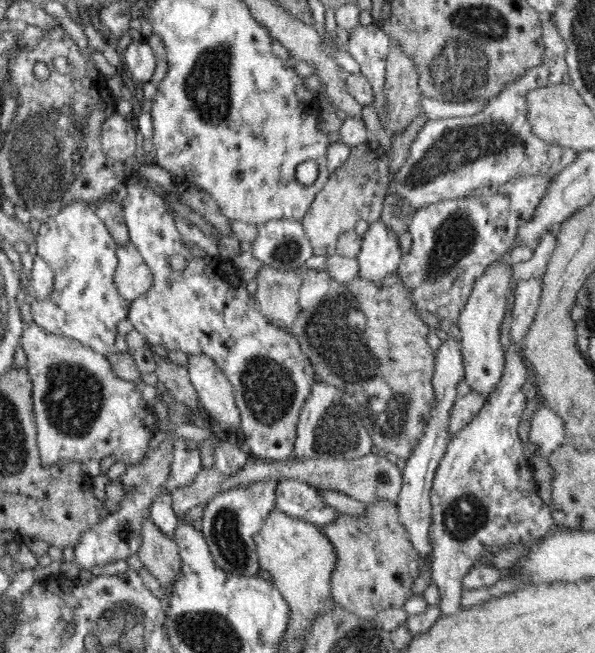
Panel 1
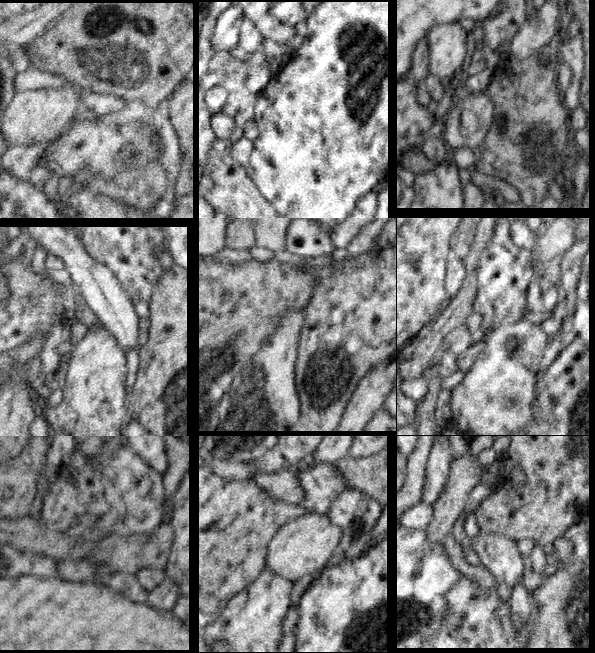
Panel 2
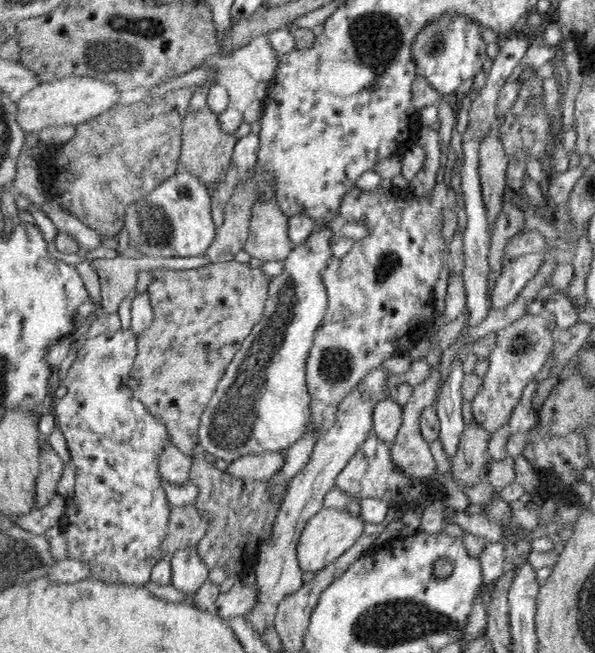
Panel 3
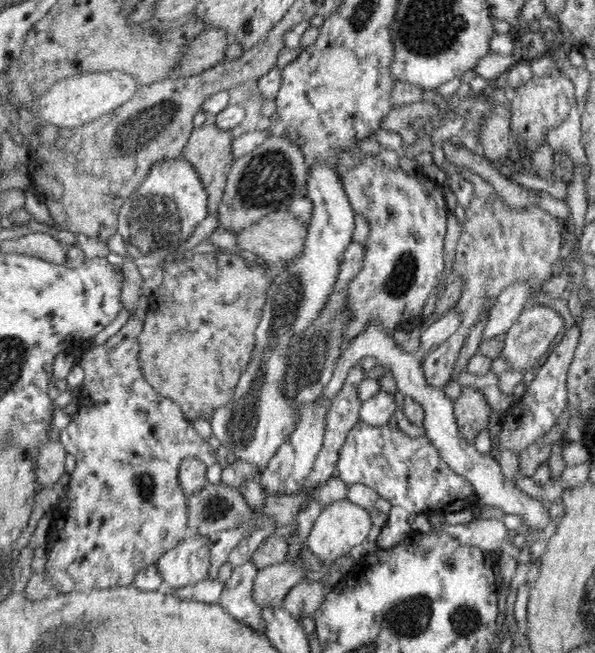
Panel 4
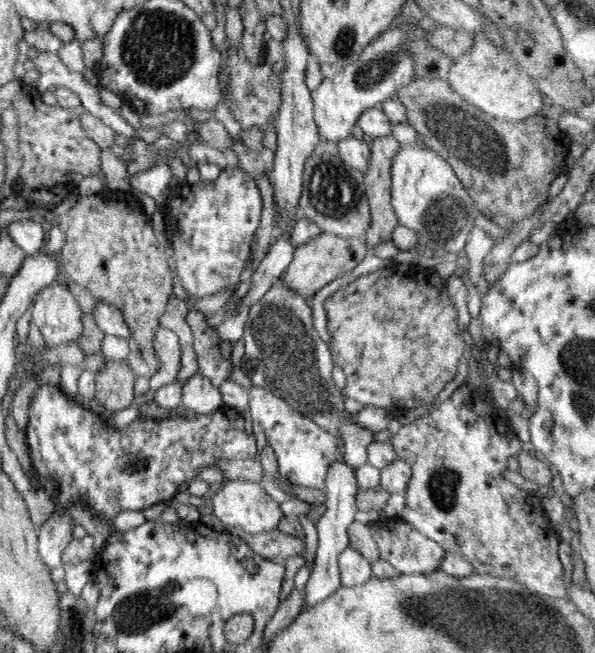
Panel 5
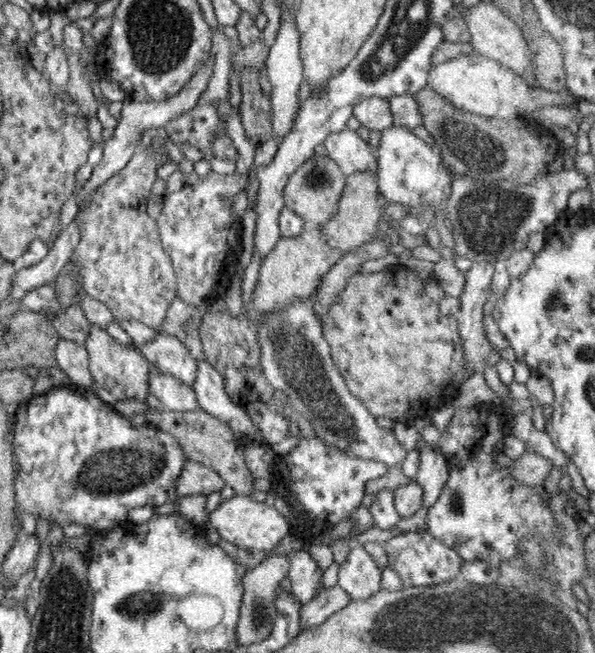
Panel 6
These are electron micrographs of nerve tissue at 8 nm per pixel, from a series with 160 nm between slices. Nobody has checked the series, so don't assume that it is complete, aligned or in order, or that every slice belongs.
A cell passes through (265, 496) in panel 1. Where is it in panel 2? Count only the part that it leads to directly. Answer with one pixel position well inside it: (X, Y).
(355, 514)

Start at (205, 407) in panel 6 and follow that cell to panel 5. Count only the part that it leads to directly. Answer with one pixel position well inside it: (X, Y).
(199, 395)

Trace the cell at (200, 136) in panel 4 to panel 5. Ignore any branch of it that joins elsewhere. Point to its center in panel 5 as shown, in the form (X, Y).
(378, 180)

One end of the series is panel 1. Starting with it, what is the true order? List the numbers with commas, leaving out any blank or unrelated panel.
1, 2, 3, 4, 5, 6

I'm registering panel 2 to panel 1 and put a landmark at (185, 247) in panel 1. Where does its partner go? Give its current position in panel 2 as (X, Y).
(402, 246)

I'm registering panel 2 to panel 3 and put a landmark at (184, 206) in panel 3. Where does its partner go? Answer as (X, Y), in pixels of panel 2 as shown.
(180, 203)

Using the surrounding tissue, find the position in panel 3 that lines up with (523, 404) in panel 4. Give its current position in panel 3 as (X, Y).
(524, 405)

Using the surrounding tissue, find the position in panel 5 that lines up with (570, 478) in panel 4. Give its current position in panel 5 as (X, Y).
(22, 492)

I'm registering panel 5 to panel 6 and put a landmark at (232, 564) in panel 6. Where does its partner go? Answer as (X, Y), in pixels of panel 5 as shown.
(223, 545)

